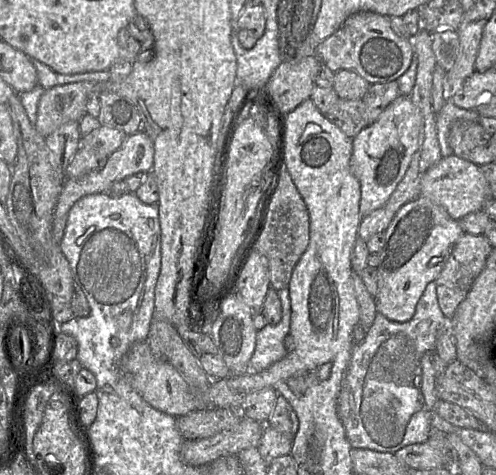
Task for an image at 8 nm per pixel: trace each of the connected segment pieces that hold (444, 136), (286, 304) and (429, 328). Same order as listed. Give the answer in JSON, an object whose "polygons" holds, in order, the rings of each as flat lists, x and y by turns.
{"polygons":[[[451,100,446,101,439,113,436,114,437,138,442,157,453,155,448,142,450,125,455,120,479,122,480,115,475,109,463,109,456,106]],[[289,287,277,292,282,304,282,319,277,325,266,324,262,330,257,331,255,350,250,359,252,372,269,368,289,353,284,344,284,339,290,332,292,312]],[[435,281,426,286,411,320,394,322,377,311,364,340,353,348,337,397,337,414,352,448,395,453,405,446,421,444,431,436,430,410,425,405,421,391,421,358,427,351,435,349,439,333,444,327,449,327,449,321,439,307]]]}

